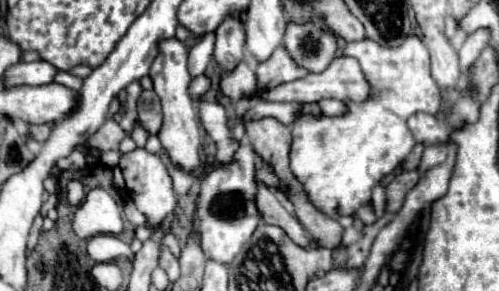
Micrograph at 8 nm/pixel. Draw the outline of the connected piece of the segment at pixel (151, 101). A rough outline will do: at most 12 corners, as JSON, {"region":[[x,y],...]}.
{"region":[[145,90],[137,102],[139,124],[157,134],[163,124],[159,96]]}

